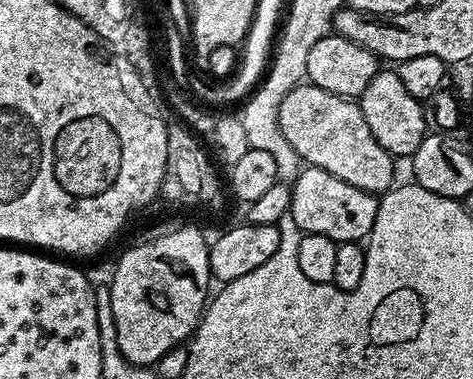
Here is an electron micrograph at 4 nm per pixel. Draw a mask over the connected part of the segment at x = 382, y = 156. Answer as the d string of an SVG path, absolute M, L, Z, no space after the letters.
M309 85L293 87L280 105L280 129L284 137L288 137L288 145L296 149L303 164L324 169L332 173L332 177L340 177L340 181L348 181L348 185L356 185L356 189L364 189L376 196L381 196L395 186L395 156L386 151L384 145L376 141L376 137L372 137L372 129L368 129L368 121L364 121L362 108L355 100L345 99L336 93L328 93L319 87Z

